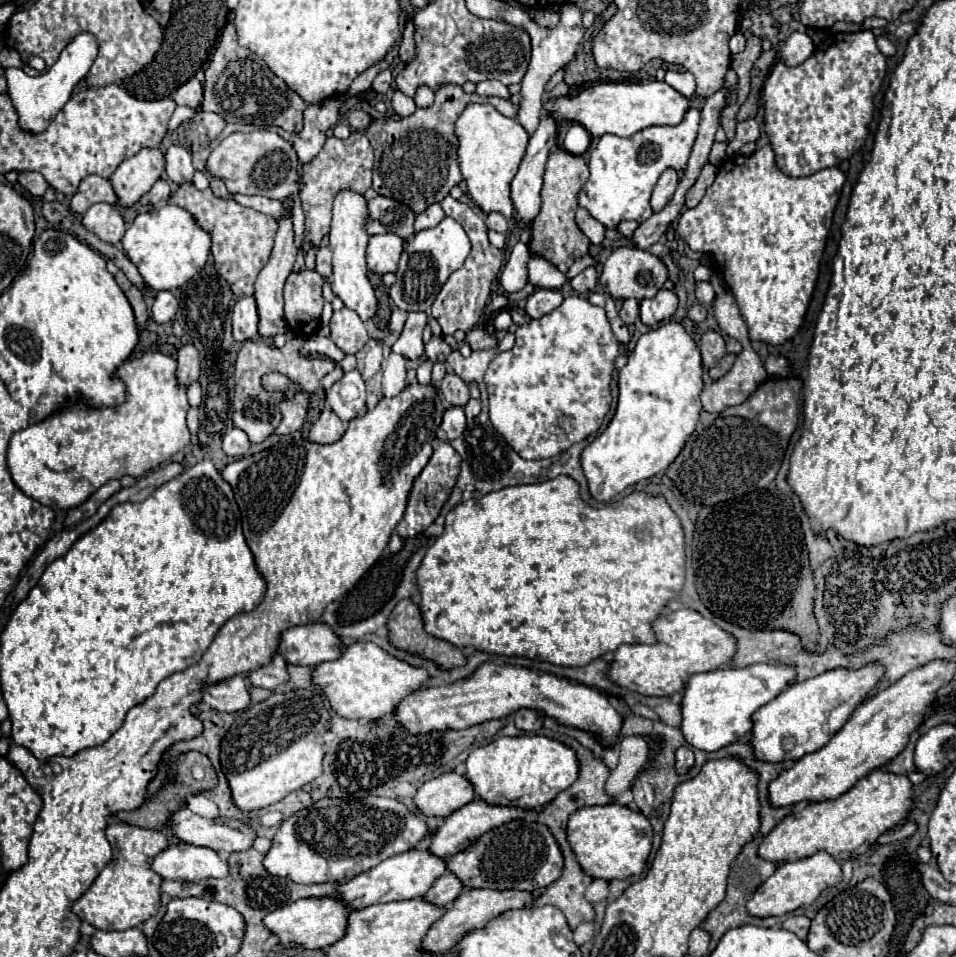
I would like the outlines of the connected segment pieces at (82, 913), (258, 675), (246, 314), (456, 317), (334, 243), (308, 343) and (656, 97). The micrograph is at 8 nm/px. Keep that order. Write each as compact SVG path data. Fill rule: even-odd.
M124 822L108 825L106 836L113 844L113 862L105 866L91 888L73 904L73 912L99 930L127 930L141 926L161 906L163 878L151 870L153 858L169 846L163 832L131 826Z
M277 654L271 664L267 664L267 666L263 666L263 668L251 672L249 676L251 676L251 684L253 684L253 686L261 686L261 688L275 690L275 688L287 684L287 680L289 680L287 660L285 660L281 654Z
M253 296L239 298L233 306L231 320L233 320L233 338L235 340L239 340L239 342L255 340L257 338L257 324L259 324L255 298Z
M445 196L441 200L441 208L445 210L447 216L455 218L457 222L461 222L461 226L465 228L473 248L471 248L471 254L467 256L463 268L455 270L449 276L449 280L445 282L445 286L441 288L441 292L437 294L437 298L435 298L433 306L431 306L431 316L439 322L443 334L453 334L455 330L467 332L479 322L479 316L483 314L485 302L487 302L487 298L491 294L491 284L498 278L501 264L503 264L503 252L489 244L487 226L483 222L483 218L479 218L467 204L463 204L459 200L453 200L451 196Z
M341 190L333 200L333 222L329 230L329 248L333 252L333 292L343 300L343 304L355 310L363 320L369 320L377 310L377 298L373 286L367 278L367 264L365 264L365 248L367 248L367 224L369 210L367 200L363 194L355 190Z
M316 334L306 338L305 342L303 342L303 348L301 348L301 354L307 354L307 356L323 354L323 356L335 360L335 362L341 362L343 356L345 356L330 337L322 337Z
M623 82L594 83L589 88L583 88L577 96L559 96L559 98L543 98L543 110L553 116L557 122L569 120L581 124L591 136L599 138L603 134L615 134L615 136L633 136L635 132L647 128L647 126L675 126L683 120L683 114L687 112L689 100L683 98L677 90L673 90L667 82L635 82L635 84L623 84Z

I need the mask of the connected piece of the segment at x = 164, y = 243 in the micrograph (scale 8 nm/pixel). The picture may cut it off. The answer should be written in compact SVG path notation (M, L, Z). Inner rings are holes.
M163 204L143 212L127 228L123 248L129 260L139 268L145 284L153 290L175 290L199 274L211 252L211 236L185 208Z

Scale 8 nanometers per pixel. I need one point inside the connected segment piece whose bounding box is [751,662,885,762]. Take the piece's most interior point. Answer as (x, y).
(813, 711)

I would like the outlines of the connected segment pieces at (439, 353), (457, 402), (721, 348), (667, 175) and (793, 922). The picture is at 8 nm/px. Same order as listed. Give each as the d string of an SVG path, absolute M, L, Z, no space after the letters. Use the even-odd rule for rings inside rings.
M441 336L431 338L431 340L425 344L425 356L427 356L427 360L431 360L431 362L441 362L441 360L445 360L449 354L451 354L451 348L449 348L449 344L445 344L445 342L441 340Z
M447 372L441 382L441 394L451 406L465 406L469 400L467 384L453 372Z
M705 332L699 340L705 368L713 368L725 356L725 340L719 332Z
M665 170L663 176L659 178L655 190L653 190L653 196L651 196L651 208L653 212L659 212L667 206L667 202L673 198L675 194L675 188L677 188L677 172L675 170Z
M789 916L785 922L783 922L783 928L797 934L801 940L807 938L807 932L809 932L809 926L811 926L811 920L807 916Z

